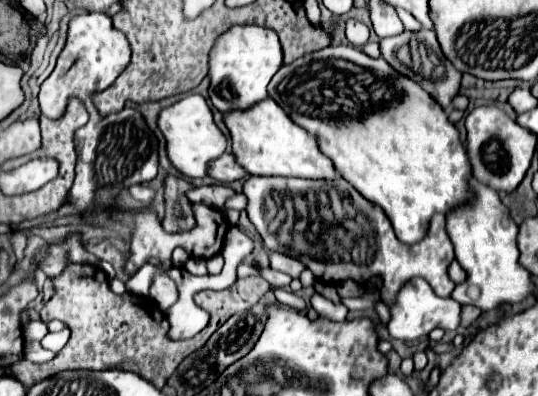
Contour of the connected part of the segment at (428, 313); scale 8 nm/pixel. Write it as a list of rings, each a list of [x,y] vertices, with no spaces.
[[[412,279],[408,281],[402,291],[396,297],[396,305],[390,307],[392,319],[388,323],[388,333],[392,339],[400,341],[416,341],[420,337],[426,337],[432,329],[442,327],[444,331],[456,331],[460,327],[460,317],[462,317],[462,305],[454,299],[444,299],[438,297],[432,287],[424,279]]]

